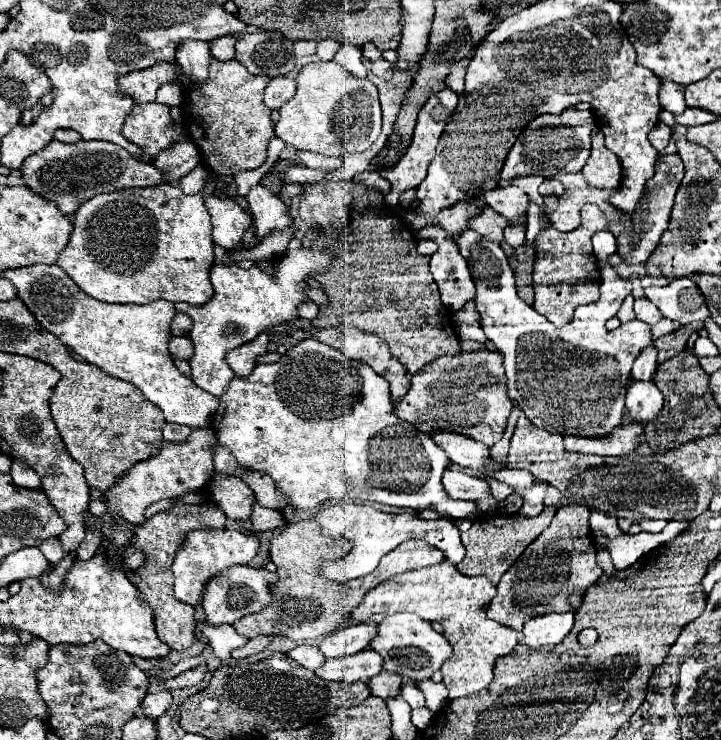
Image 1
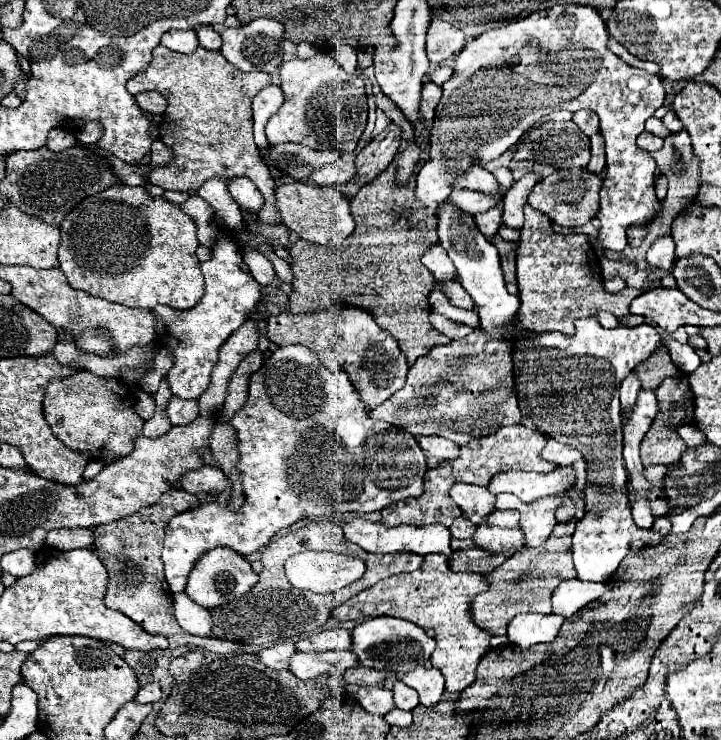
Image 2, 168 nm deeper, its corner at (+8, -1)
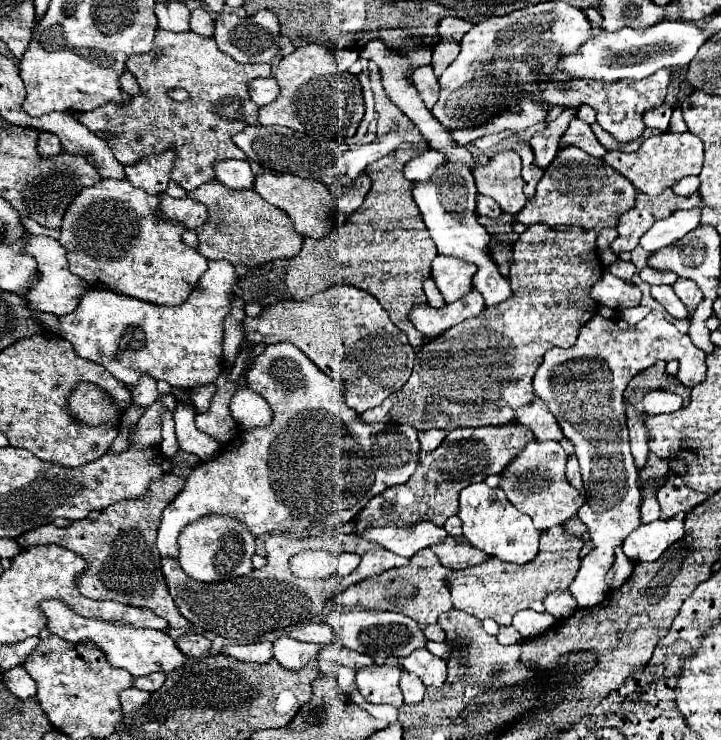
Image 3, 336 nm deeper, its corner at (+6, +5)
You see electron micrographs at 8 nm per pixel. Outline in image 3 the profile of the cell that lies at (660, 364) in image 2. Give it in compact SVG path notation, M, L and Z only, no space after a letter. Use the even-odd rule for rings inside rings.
M656 363L654 367L648 367L646 371L638 373L626 387L624 391L624 401L626 403L640 403L642 397L648 393L648 391L654 391L654 389L668 389L672 393L678 393L682 395L684 399L684 405L690 401L690 389L684 387L678 379L674 377L668 377L666 375L666 363Z

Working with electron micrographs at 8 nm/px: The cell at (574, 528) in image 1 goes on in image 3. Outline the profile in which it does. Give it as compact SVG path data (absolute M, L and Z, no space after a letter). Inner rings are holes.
M562 525L546 529L542 533L542 551L536 559L526 565L514 565L490 557L488 561L474 565L470 569L452 571L446 577L446 585L452 593L456 609L462 609L478 619L494 619L500 625L510 625L514 613L530 607L534 601L544 601L544 597L556 589L566 589L580 567L580 549L584 541L564 531Z

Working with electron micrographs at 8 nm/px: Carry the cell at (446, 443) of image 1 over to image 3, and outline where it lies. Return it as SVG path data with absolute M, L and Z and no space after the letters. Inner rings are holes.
M430 429L426 433L420 433L420 453L430 453L434 451L446 437L446 431L442 429Z

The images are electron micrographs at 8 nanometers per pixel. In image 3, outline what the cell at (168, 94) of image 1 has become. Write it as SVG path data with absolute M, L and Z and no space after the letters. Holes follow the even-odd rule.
M124 71L120 75L120 87L128 95L138 95L138 91L140 91L140 87L138 87L138 83L136 83L136 79L134 79L134 75L130 71Z

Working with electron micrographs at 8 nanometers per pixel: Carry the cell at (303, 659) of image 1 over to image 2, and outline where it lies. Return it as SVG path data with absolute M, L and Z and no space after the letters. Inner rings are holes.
M276 643L270 649L264 649L258 653L260 661L264 661L264 665L272 667L272 669L290 669L290 659L296 653L296 645L294 643Z

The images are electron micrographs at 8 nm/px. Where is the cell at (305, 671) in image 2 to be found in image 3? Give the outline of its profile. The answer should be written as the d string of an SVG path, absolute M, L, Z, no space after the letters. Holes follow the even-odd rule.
M278 637L274 643L272 643L272 651L274 651L274 659L286 667L286 669L300 669L302 665L306 665L310 659L314 659L320 651L318 645L314 643L300 643L300 641L294 641L290 637Z

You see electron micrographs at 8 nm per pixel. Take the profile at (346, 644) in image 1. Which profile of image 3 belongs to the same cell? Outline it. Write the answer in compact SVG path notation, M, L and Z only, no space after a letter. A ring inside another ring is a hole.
M310 623L304 627L292 629L288 635L296 641L306 641L306 643L316 643L316 645L326 645L334 641L334 631L330 631L326 623Z

